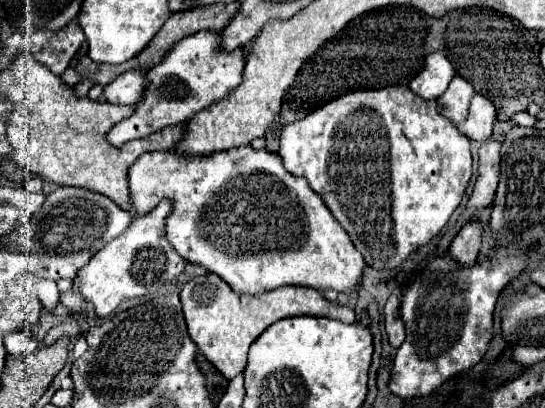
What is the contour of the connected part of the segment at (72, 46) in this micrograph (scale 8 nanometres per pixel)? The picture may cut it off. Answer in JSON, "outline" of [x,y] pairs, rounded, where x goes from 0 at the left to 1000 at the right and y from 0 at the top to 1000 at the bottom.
{"outline":[[[128,54],[121,69],[106,74],[106,78],[88,78],[88,74],[66,74],[62,78],[62,123],[59,137],[77,152],[81,162],[88,157],[88,167],[110,186],[128,147],[136,142],[136,132],[143,127],[147,108],[154,103],[154,83],[143,64],[143,54]]]}

